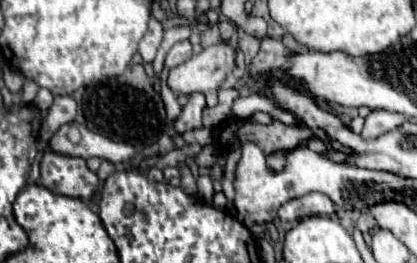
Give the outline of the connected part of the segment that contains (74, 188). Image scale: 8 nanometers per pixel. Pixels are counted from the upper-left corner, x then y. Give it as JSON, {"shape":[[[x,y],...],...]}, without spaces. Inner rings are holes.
{"shape":[[[47,150],[40,162],[39,184],[55,194],[89,200],[97,190],[97,174],[91,172],[83,158],[63,156]]]}

